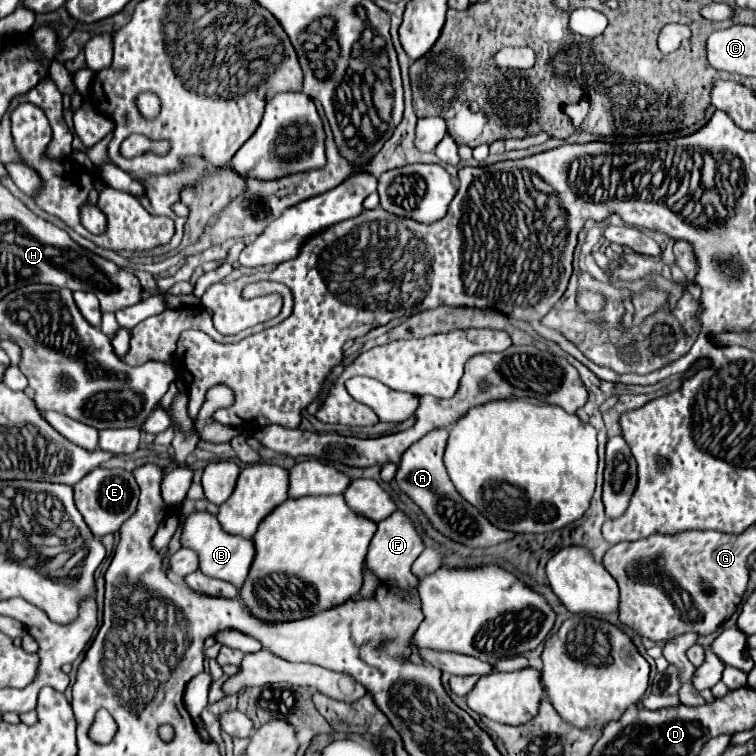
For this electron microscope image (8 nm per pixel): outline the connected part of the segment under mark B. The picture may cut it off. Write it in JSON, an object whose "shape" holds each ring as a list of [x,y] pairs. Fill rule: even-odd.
{"shape":[[[193,512],[193,514],[189,514],[187,518],[181,520],[181,528],[183,528],[181,546],[191,548],[191,550],[197,552],[199,570],[205,576],[227,580],[237,588],[243,584],[243,580],[245,580],[245,576],[249,572],[249,566],[253,562],[253,556],[255,556],[255,548],[253,548],[251,540],[223,532],[217,518],[213,514],[209,514],[209,512]]]}

